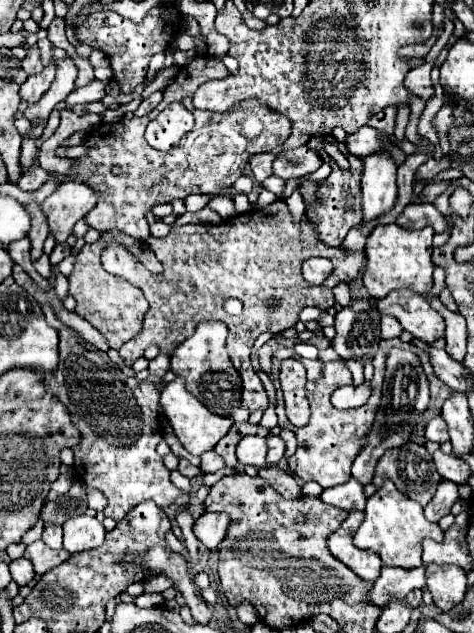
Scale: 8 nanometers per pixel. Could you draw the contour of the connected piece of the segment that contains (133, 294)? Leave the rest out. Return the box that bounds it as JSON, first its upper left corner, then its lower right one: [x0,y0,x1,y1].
[67,231,163,349]

